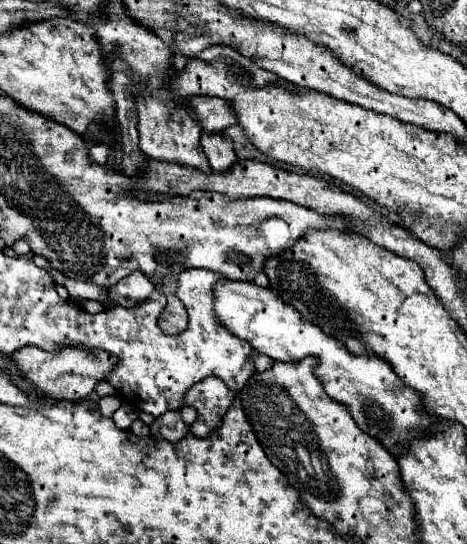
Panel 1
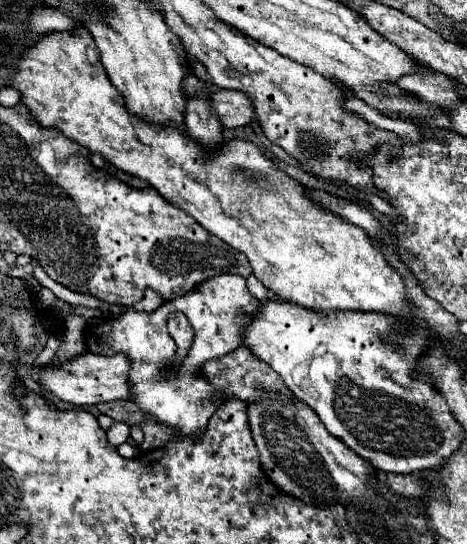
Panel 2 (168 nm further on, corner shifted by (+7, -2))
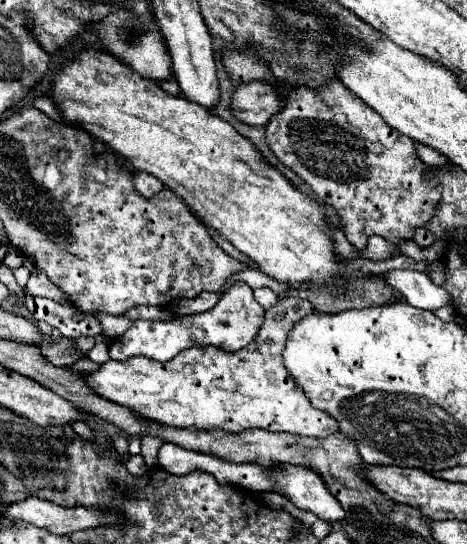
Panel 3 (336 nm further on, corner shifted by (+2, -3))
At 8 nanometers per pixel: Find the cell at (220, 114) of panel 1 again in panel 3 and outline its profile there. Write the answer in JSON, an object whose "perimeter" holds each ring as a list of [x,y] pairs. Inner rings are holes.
{"perimeter":[[[254,80],[236,88],[232,98],[232,114],[250,126],[266,126],[268,120],[280,112],[282,104],[282,92],[276,84]]]}

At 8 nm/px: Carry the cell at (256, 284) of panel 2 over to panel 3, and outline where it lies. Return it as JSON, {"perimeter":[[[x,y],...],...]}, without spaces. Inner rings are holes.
{"perimeter":[[[258,288],[258,290],[254,290],[254,298],[262,304],[264,310],[268,310],[270,306],[274,306],[274,302],[278,300],[278,296],[270,288]]]}

